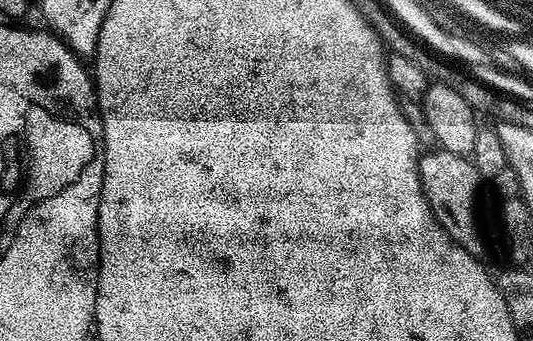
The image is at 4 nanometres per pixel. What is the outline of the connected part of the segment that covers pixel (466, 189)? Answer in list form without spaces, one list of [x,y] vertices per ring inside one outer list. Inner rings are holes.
[[[432,150],[426,155],[424,152],[417,160],[423,193],[445,232],[468,251],[480,252],[481,231],[477,228],[477,186],[482,186],[483,180],[477,174],[472,158],[456,155],[450,151]]]

